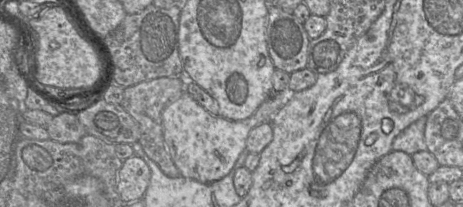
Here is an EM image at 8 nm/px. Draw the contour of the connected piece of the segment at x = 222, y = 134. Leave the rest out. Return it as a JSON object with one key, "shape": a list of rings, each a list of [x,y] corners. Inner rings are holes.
{"shape":[[[290,89],[273,93],[250,117],[231,121],[211,114],[184,91],[163,109],[161,115],[164,142],[180,175],[201,183],[211,183],[225,177],[246,149],[249,132],[265,122],[270,122],[272,126],[272,118],[285,106],[293,93],[295,92]]]}

